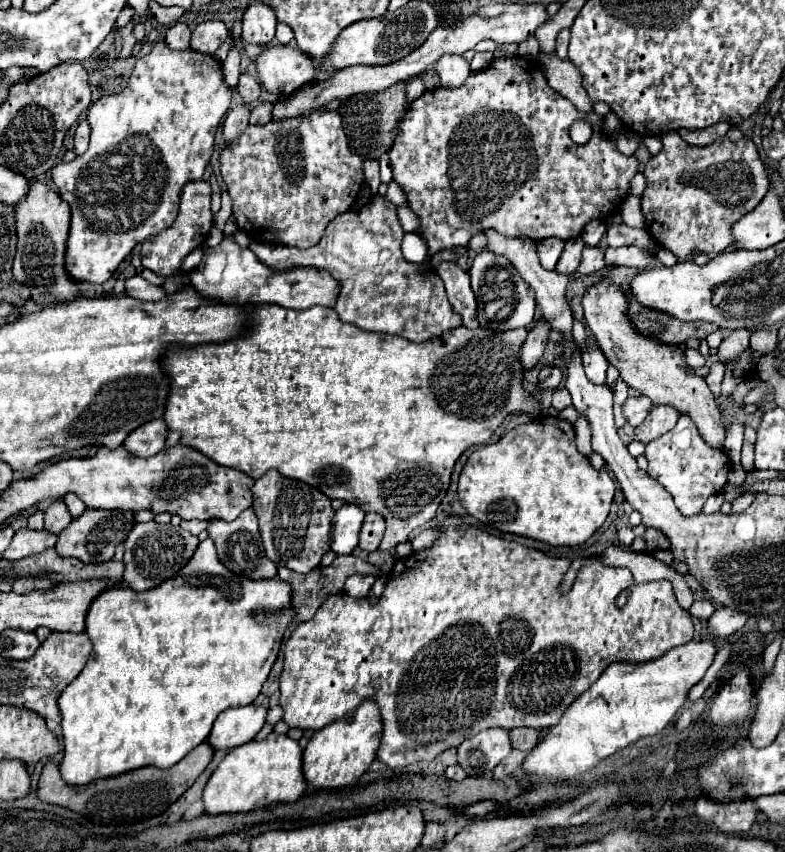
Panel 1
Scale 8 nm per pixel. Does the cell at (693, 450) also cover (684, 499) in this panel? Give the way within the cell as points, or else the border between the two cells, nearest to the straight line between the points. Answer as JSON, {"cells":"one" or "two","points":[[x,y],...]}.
{"cells":"one","points":[[688,475]]}

